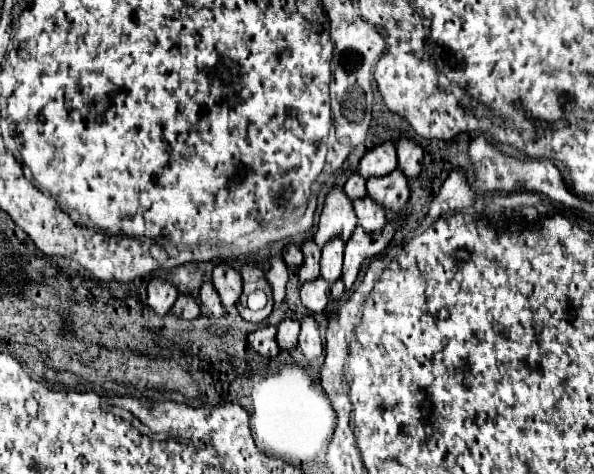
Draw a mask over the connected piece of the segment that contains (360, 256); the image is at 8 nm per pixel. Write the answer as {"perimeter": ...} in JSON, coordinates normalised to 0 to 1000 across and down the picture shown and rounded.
{"perimeter":[[[670,468],[663,477],[646,477],[646,485],[630,489],[630,494],[616,494],[606,477],[599,477],[589,511],[582,511],[582,532],[579,532],[576,595],[579,595],[582,612],[589,612],[596,603],[609,557],[616,557],[630,540],[636,540],[653,519],[667,477],[670,477]]]}

